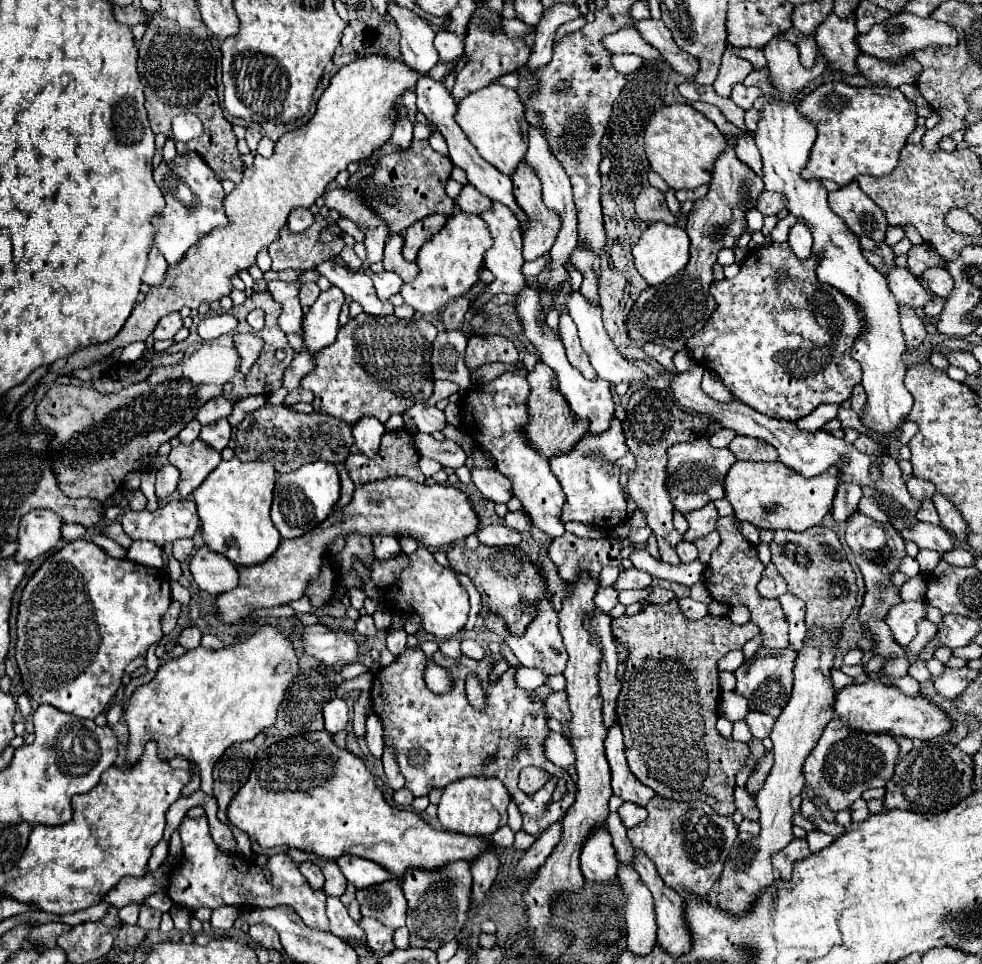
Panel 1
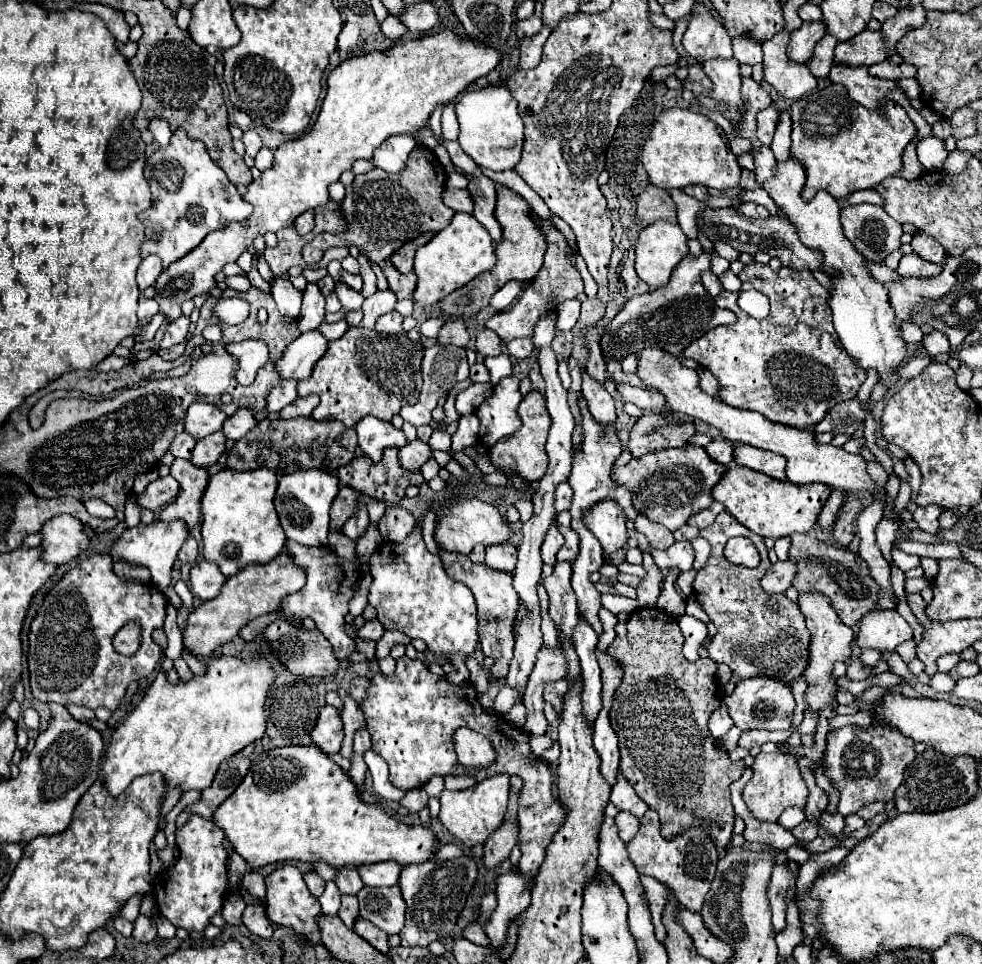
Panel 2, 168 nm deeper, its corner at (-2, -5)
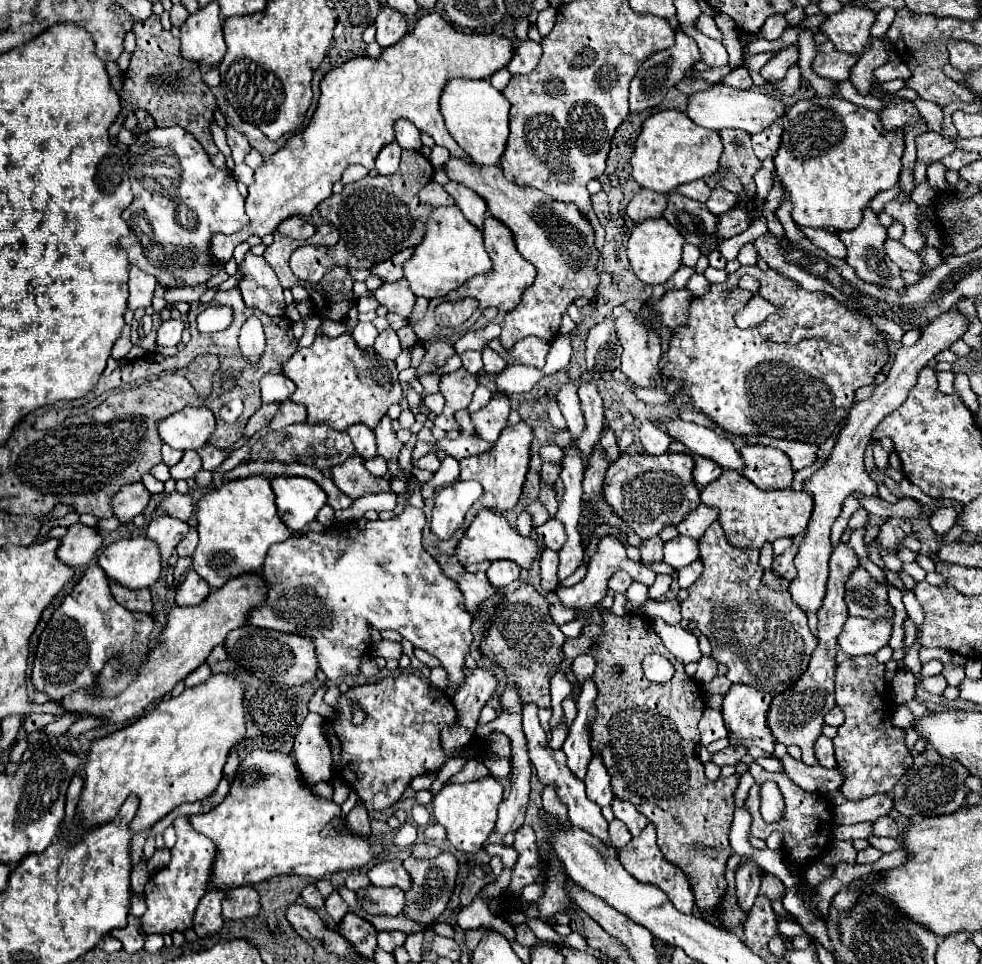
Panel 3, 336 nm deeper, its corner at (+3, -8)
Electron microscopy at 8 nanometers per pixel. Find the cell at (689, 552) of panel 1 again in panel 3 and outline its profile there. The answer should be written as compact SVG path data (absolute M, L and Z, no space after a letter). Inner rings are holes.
M678 535L664 545L664 559L662 561L666 565L674 567L676 571L680 571L682 567L690 565L696 559L698 559L698 541L694 541L690 537Z

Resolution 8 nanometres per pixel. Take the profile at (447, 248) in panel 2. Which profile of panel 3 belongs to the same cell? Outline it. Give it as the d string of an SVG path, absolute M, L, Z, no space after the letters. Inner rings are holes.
M436 207L430 221L426 223L424 241L416 247L412 259L404 263L404 277L416 297L444 297L452 289L466 283L470 277L488 273L492 261L484 249L482 231L476 229L458 207Z

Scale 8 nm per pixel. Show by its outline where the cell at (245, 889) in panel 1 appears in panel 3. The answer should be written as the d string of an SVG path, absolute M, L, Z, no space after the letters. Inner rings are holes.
M188 817L174 819L176 829L176 845L172 847L170 863L150 877L144 887L148 911L142 915L142 927L146 933L176 933L194 927L194 913L198 909L200 899L212 889L212 867L218 855L218 847L206 835L194 831Z

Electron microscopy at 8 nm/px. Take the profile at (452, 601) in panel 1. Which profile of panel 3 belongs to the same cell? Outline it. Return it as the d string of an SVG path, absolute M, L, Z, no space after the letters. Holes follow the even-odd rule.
M406 505L404 511L388 521L368 521L366 529L358 529L356 523L334 523L334 533L306 533L292 535L290 539L270 547L262 575L270 581L268 599L262 607L248 615L248 625L262 629L278 629L284 633L304 633L314 639L320 669L326 679L338 679L342 675L356 675L360 657L370 649L368 627L378 631L392 629L404 635L414 647L420 647L440 659L448 673L448 687L458 689L464 683L464 659L472 645L472 617L464 609L464 597L458 583L448 579L438 563L422 549L422 529L426 517L422 509Z

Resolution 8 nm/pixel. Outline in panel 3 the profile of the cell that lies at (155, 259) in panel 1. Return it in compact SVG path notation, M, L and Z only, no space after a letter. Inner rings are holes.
M136 265L130 267L130 299L128 299L128 309L136 311L138 307L150 307L152 305L152 295L156 289L156 279L154 275L148 275L140 271Z

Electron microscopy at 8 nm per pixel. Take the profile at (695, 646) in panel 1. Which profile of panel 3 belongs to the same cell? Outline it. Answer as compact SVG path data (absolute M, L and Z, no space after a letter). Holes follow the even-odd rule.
M610 611L602 613L604 617L604 635L596 641L596 671L592 675L598 687L598 715L590 727L592 731L592 751L598 751L606 763L606 769L612 775L612 791L616 797L630 801L648 821L654 823L658 833L658 847L664 857L678 865L694 885L696 905L706 911L706 907L714 907L718 903L718 895L722 895L724 867L728 857L732 855L732 847L728 841L732 813L734 813L734 789L739 783L738 773L728 777L718 777L710 781L704 773L704 763L696 757L696 747L700 743L698 721L706 709L704 705L704 689L696 685L694 677L688 677L684 671L684 663L680 663L664 645L660 635L654 631L652 621L644 615L626 613L622 617L612 615ZM648 653L660 653L670 659L676 667L674 677L668 683L652 683L644 677L642 659Z

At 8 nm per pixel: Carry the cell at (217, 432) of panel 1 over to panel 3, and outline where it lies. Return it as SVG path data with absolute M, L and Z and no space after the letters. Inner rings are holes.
M184 451L184 457L180 463L176 463L170 473L172 473L172 479L188 479L188 477L194 477L198 471L202 469L202 459L196 451Z

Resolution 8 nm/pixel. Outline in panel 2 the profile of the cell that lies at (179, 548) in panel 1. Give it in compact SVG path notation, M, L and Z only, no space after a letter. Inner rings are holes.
M189 536L183 544L183 548L179 550L179 560L181 562L195 562L199 556L199 546L197 546L197 540L193 536Z

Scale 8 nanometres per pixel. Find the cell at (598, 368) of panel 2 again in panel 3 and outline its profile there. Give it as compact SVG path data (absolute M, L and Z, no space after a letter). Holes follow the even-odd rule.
M582 381L578 393L580 393L580 401L582 401L584 419L586 419L586 431L584 431L582 439L578 441L578 449L582 451L582 455L586 459L586 455L590 455L590 447L594 447L594 443L598 441L598 435L602 429L602 419L604 419L604 407L602 407L602 399L600 399L594 383Z

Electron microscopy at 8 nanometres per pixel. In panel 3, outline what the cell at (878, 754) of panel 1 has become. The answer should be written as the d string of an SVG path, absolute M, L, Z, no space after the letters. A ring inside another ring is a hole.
M874 655L848 657L836 667L835 701L842 707L846 721L838 727L838 735L832 741L838 763L836 767L840 769L844 779L840 791L848 801L858 801L876 793L892 791L894 783L914 763L912 753L906 747L906 731L894 727L882 709L888 705L886 701L892 701L888 697L884 671L886 667L878 663Z

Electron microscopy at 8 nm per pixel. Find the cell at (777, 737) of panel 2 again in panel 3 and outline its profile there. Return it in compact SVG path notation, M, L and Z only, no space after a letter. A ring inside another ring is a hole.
M728 745L726 749L722 749L722 751L718 751L716 755L712 755L712 761L718 763L720 767L722 767L722 765L736 765L746 753L748 753L748 747Z

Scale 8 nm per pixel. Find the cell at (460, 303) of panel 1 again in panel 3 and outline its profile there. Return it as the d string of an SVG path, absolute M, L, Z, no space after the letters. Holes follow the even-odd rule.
M432 339L432 341L428 341L426 343L426 355L424 355L422 363L418 365L418 375L434 371L434 367L440 367L454 353L456 351L454 351L452 343L446 341L446 339Z

